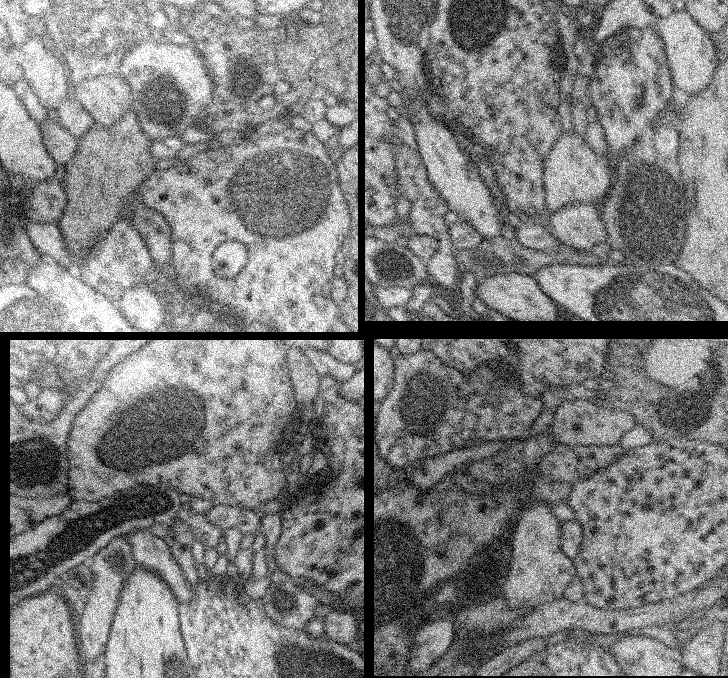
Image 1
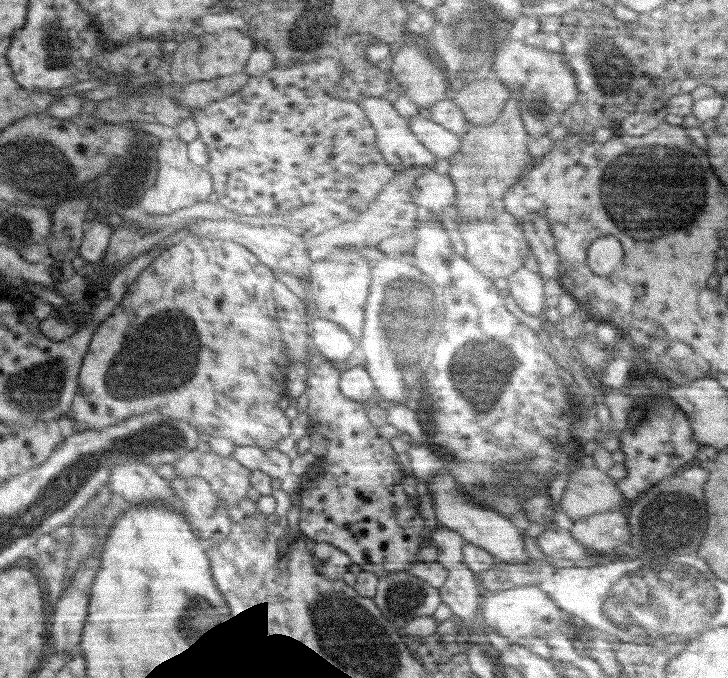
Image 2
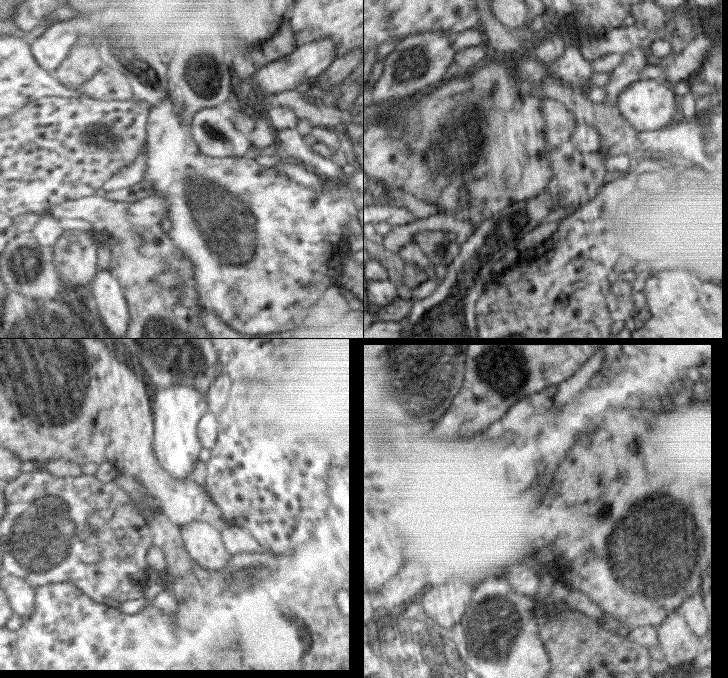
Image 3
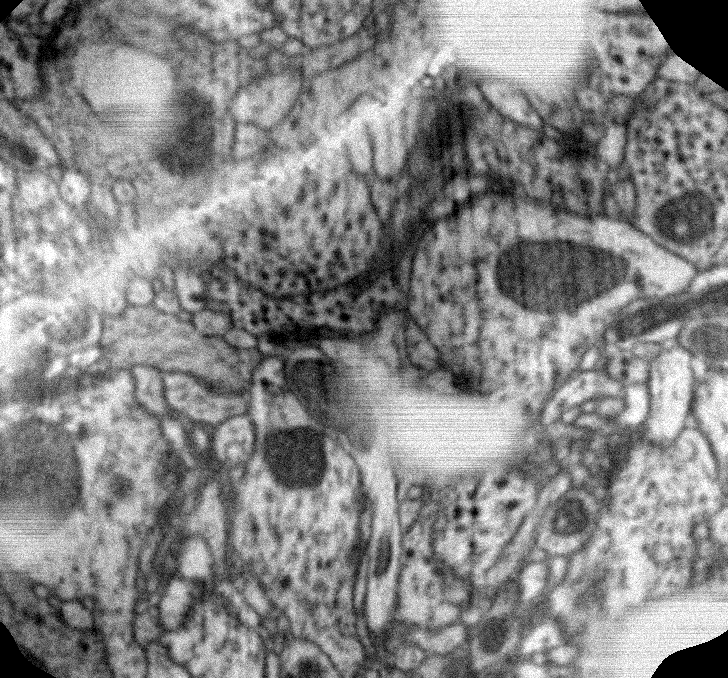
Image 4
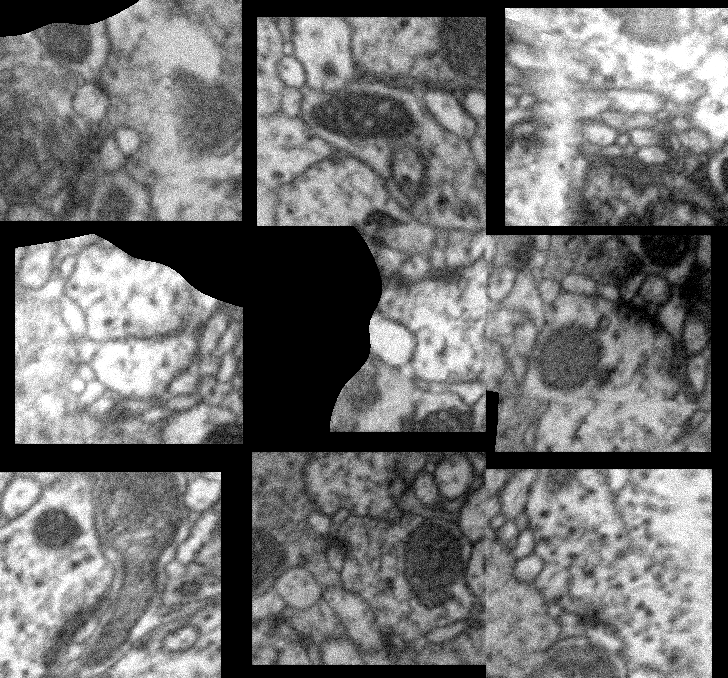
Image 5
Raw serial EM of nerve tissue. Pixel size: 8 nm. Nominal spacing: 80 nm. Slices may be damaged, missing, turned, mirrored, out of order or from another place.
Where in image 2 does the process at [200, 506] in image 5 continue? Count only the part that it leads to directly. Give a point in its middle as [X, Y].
[333, 343]

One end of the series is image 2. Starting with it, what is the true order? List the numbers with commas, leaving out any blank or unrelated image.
2, 1, 4, 3, 5

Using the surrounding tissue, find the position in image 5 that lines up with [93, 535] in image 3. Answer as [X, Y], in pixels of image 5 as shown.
[390, 579]

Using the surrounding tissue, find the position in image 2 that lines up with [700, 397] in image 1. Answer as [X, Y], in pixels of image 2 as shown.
[314, 12]

